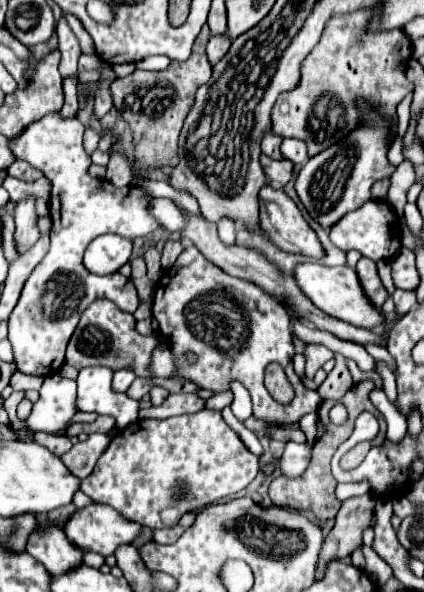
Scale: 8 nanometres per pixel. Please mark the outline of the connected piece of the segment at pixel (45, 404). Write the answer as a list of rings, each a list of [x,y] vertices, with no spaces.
[[[48,375],[39,390],[39,399],[32,413],[24,419],[28,429],[58,433],[72,417],[76,409],[76,381],[60,375]]]

